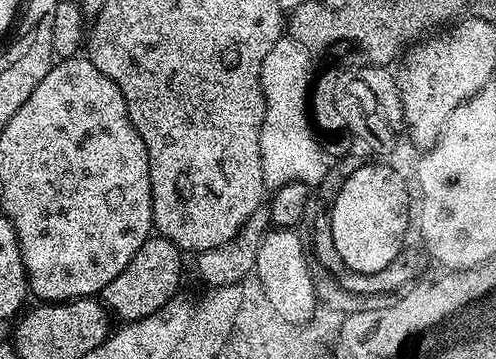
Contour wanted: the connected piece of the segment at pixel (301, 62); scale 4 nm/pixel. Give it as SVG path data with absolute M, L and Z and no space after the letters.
M289 37L278 39L276 45L272 45L268 57L264 57L262 92L266 108L260 129L260 161L264 171L264 181L270 189L277 189L286 183L297 181L307 185L317 185L326 173L328 160L322 156L322 147L318 144L317 137L314 136L315 128L312 126L312 115L308 110L308 96L312 90L310 62L312 62L310 52L304 49L304 45L300 45L295 39Z

